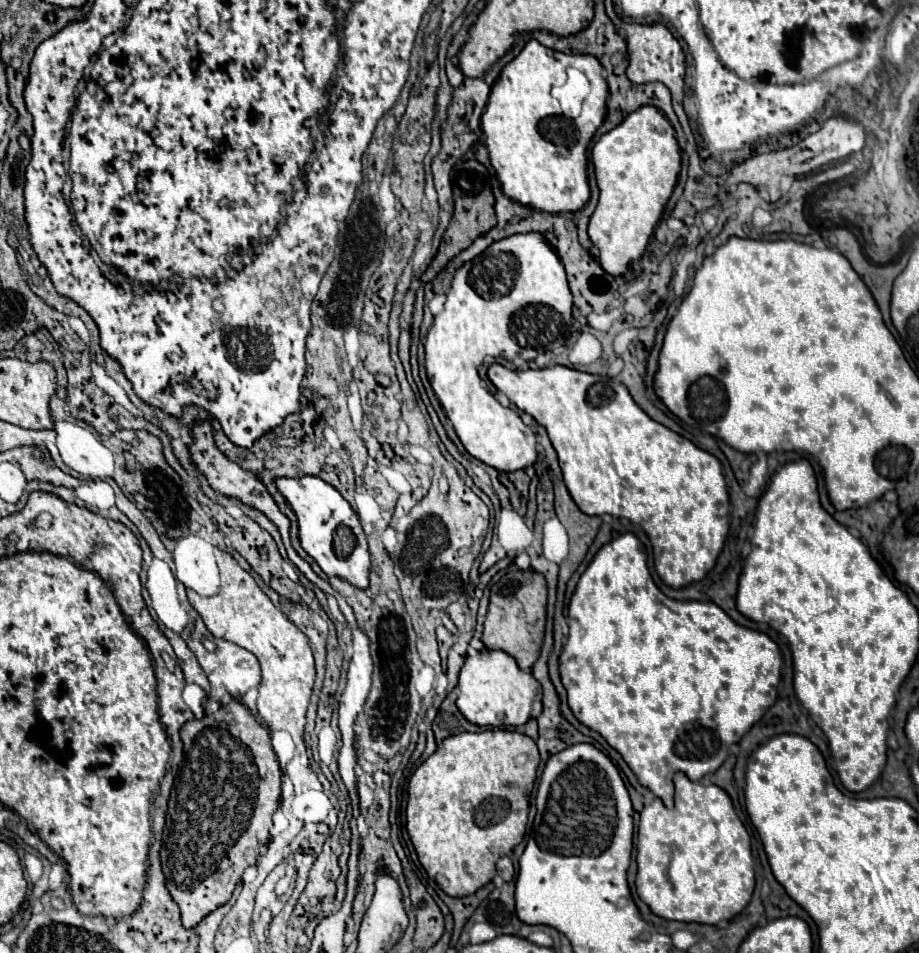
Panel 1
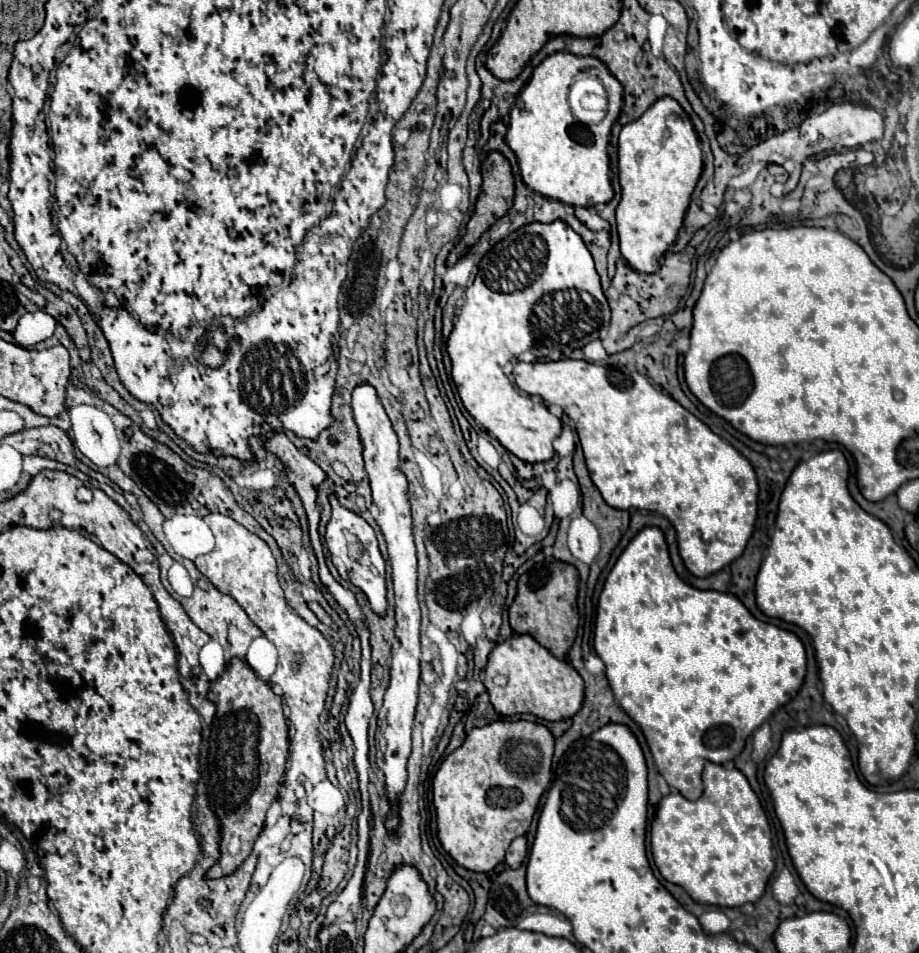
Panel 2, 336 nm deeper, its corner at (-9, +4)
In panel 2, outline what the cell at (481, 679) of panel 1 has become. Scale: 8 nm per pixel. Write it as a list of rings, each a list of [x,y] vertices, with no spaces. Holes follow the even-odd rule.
[[[513,635],[499,643],[489,655],[489,663],[483,671],[483,683],[489,691],[491,705],[503,717],[531,713],[545,721],[561,721],[573,717],[585,699],[585,683],[581,675],[565,659],[553,657],[531,635]],[[497,673],[505,673],[509,677],[505,687],[497,687],[493,683]]]

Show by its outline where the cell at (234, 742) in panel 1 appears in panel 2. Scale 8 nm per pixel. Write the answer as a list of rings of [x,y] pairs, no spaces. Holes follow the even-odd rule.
[[[231,659],[227,669],[211,681],[211,689],[207,695],[215,705],[217,713],[211,725],[211,737],[209,737],[209,801],[213,811],[223,823],[223,835],[221,835],[221,859],[217,865],[213,865],[207,873],[207,877],[223,877],[231,875],[251,853],[255,839],[259,837],[265,813],[271,805],[271,801],[277,797],[279,781],[285,775],[285,759],[289,755],[289,733],[287,733],[287,719],[283,715],[283,699],[273,693],[271,685],[257,677],[257,673],[243,661],[243,659]]]

